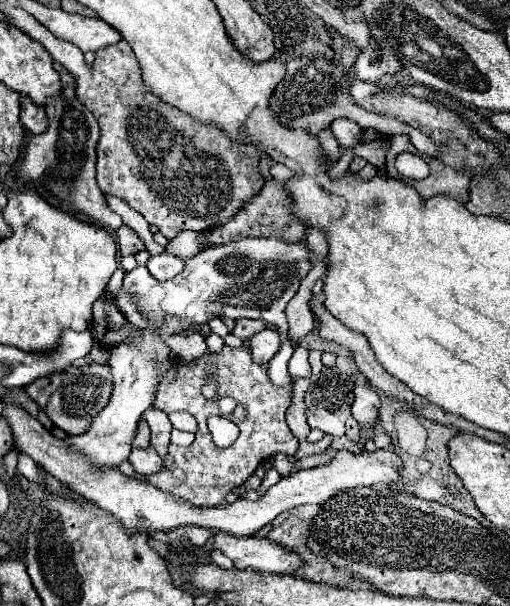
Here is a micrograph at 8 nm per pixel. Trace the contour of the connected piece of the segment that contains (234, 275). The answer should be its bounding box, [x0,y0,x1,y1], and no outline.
[67,239,309,467]

